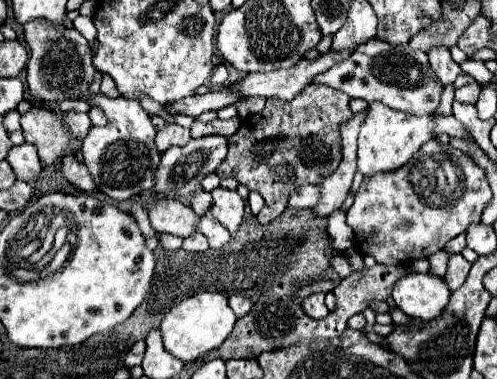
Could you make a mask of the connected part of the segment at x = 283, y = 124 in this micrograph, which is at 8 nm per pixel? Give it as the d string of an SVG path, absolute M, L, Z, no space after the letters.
M309 84L305 86L299 96L295 96L291 102L269 98L263 112L257 114L257 126L255 116L249 116L241 122L241 128L233 136L229 136L229 154L219 164L215 174L219 178L235 178L239 184L247 186L249 190L255 190L263 196L265 208L259 212L257 220L261 224L273 222L285 208L289 196L303 184L321 184L325 176L331 176L339 162L341 162L341 142L339 142L339 124L347 122L353 116L349 110L349 96L343 92L337 92L327 86Z

